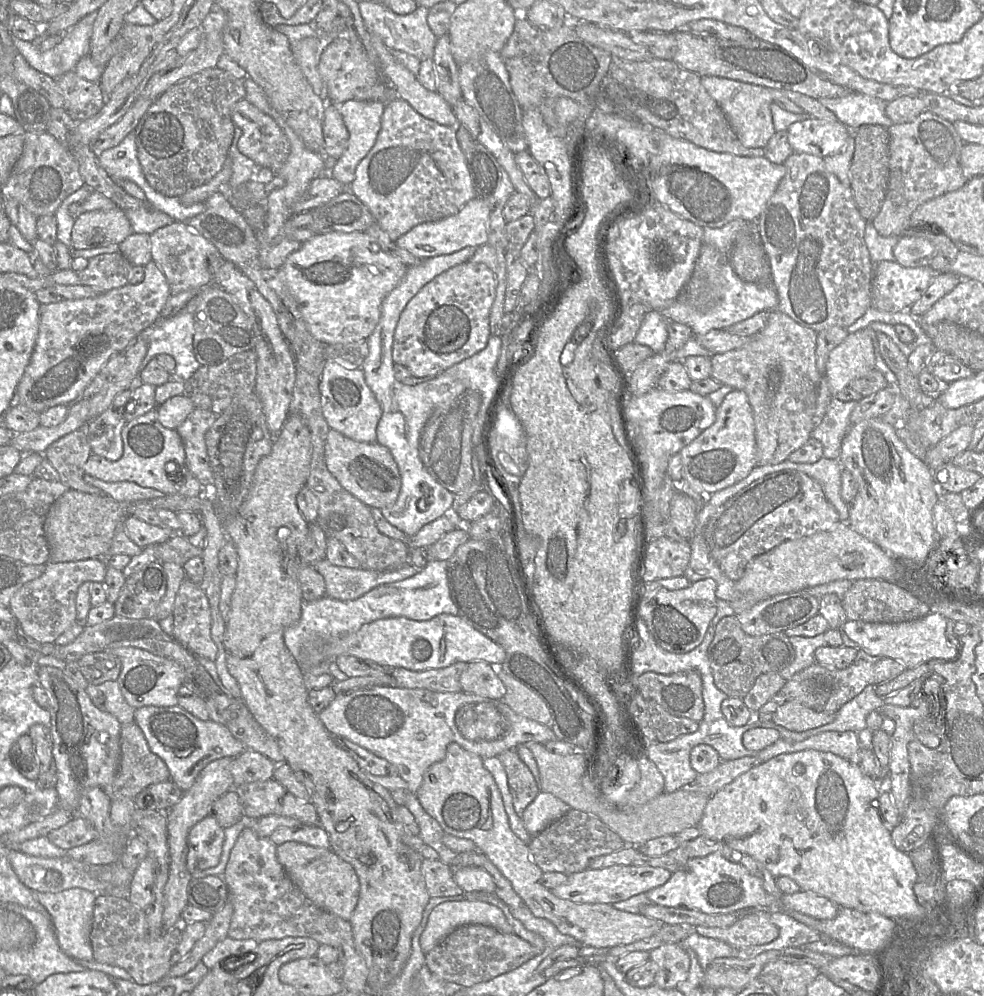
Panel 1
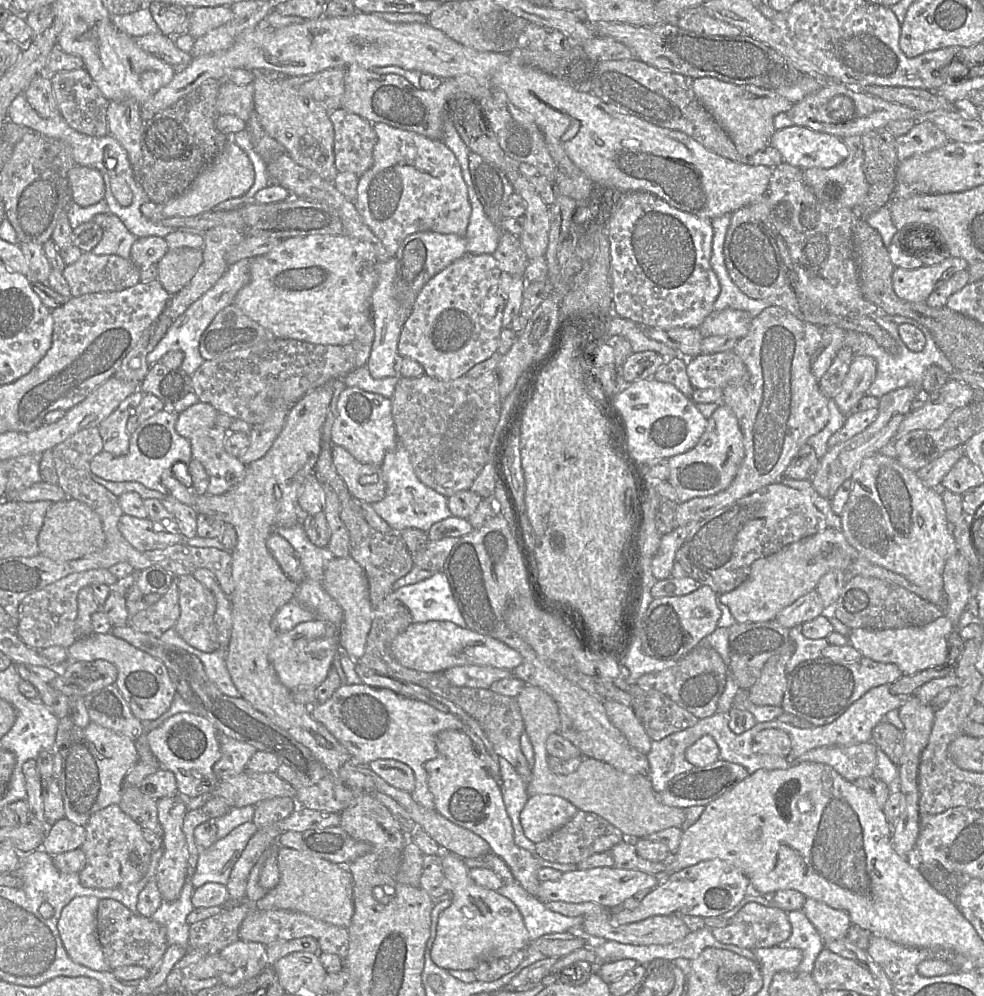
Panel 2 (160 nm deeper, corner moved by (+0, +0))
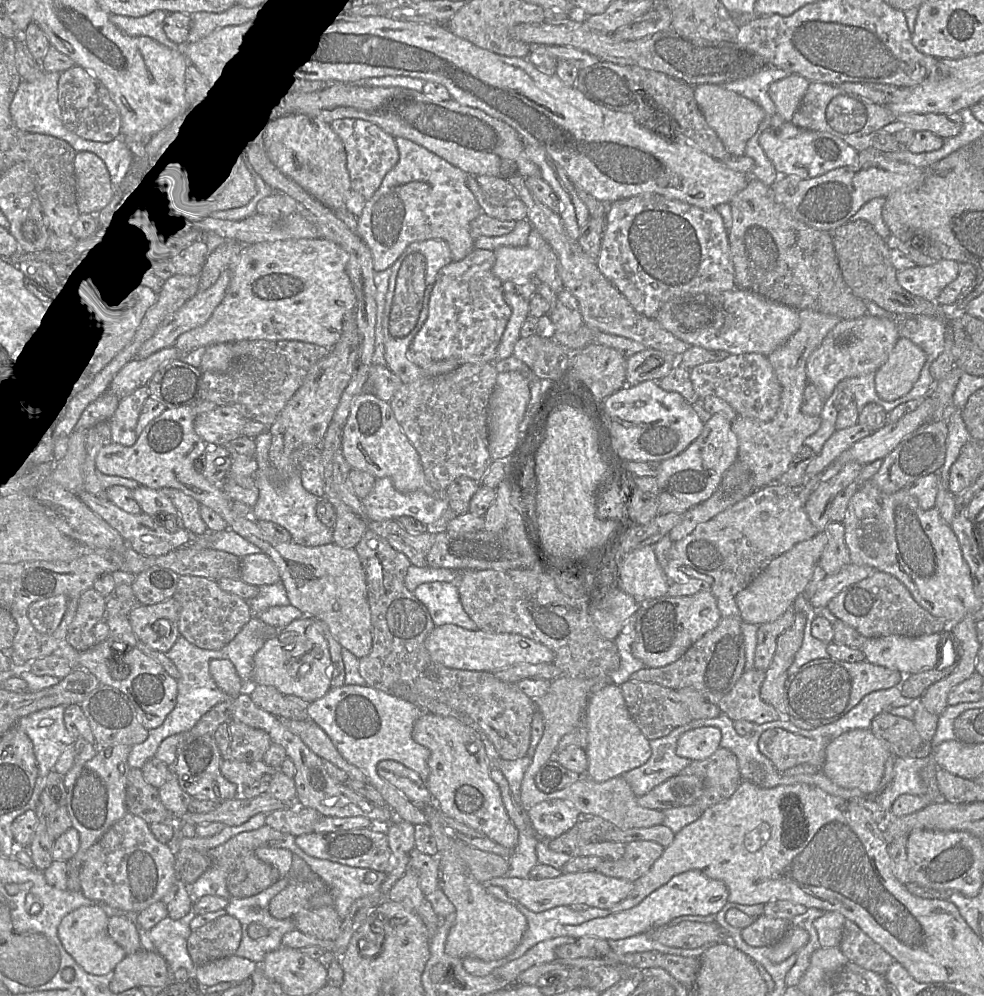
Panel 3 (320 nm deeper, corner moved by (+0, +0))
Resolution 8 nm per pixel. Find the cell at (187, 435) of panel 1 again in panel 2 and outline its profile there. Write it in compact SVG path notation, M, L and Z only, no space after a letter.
M215 425L196 431L189 439L192 459L199 461L209 476L207 493L210 495L226 493L245 477L246 466L224 448L227 433Z

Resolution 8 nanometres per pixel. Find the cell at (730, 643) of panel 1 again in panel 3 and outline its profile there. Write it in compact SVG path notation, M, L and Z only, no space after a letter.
M793 605L777 620L759 626L757 630L757 646L754 668L766 671L771 664L777 648L777 640L794 622Z

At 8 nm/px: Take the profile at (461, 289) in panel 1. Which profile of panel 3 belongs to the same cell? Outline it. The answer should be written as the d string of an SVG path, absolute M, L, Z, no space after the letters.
M474 249L464 259L452 261L439 271L430 295L427 319L413 338L411 350L425 353L433 362L455 358L461 364L494 363L496 350L511 316L511 308L503 297L503 282L493 273L494 264L494 251Z

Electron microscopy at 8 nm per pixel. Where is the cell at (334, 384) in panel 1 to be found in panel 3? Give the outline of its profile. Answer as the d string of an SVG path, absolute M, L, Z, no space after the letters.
M361 393L352 401L342 428L341 451L351 469L368 472L376 479L389 477L399 492L422 490L428 494L444 494L436 492L427 482L419 455L395 419L389 403L373 393Z

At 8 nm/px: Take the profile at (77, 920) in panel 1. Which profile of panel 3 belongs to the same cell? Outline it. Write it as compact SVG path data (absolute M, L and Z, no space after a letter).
M81 906L63 917L58 926L58 937L67 953L87 973L105 975L114 970L126 956L124 949L108 934L108 916L98 906Z

